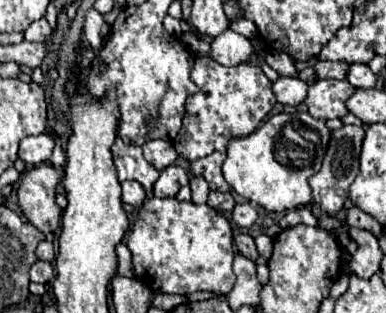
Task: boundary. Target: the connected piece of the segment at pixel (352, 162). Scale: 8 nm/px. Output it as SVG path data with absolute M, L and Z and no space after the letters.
M345 124L343 128L333 130L331 142L329 142L329 148L327 148L327 154L323 160L323 168L315 176L309 178L313 202L327 216L337 216L345 208L345 202L349 200L349 186L355 180L357 170L359 170L359 150L361 150L363 134L365 134L363 126L347 126Z

